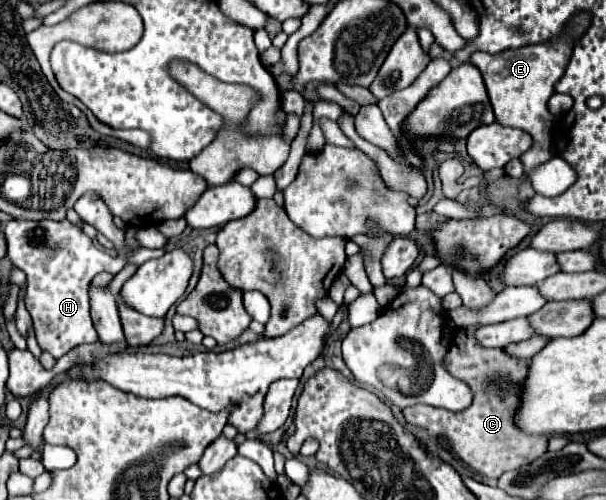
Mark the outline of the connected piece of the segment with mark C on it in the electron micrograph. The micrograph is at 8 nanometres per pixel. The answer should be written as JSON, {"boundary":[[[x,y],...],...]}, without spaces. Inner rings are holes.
{"boundary":[[[477,327],[455,331],[447,353],[447,369],[451,375],[467,381],[473,391],[473,403],[461,413],[431,405],[413,405],[403,409],[405,419],[411,425],[427,429],[431,435],[447,437],[453,451],[477,473],[485,477],[501,477],[505,471],[517,469],[535,461],[547,451],[547,437],[525,435],[513,425],[513,415],[521,401],[521,383],[527,375],[527,361],[515,359],[501,349],[487,349],[477,345],[473,333]]]}

